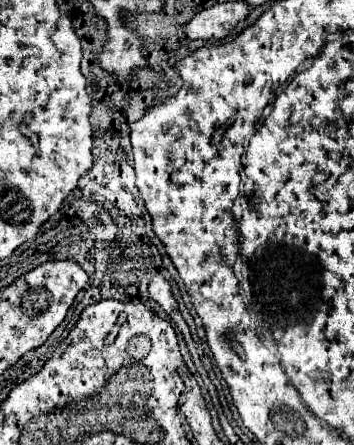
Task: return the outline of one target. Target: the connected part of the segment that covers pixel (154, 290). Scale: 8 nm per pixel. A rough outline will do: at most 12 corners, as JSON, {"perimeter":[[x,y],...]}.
{"perimeter":[[158,273],[149,295],[163,307],[177,307],[167,280]]}

